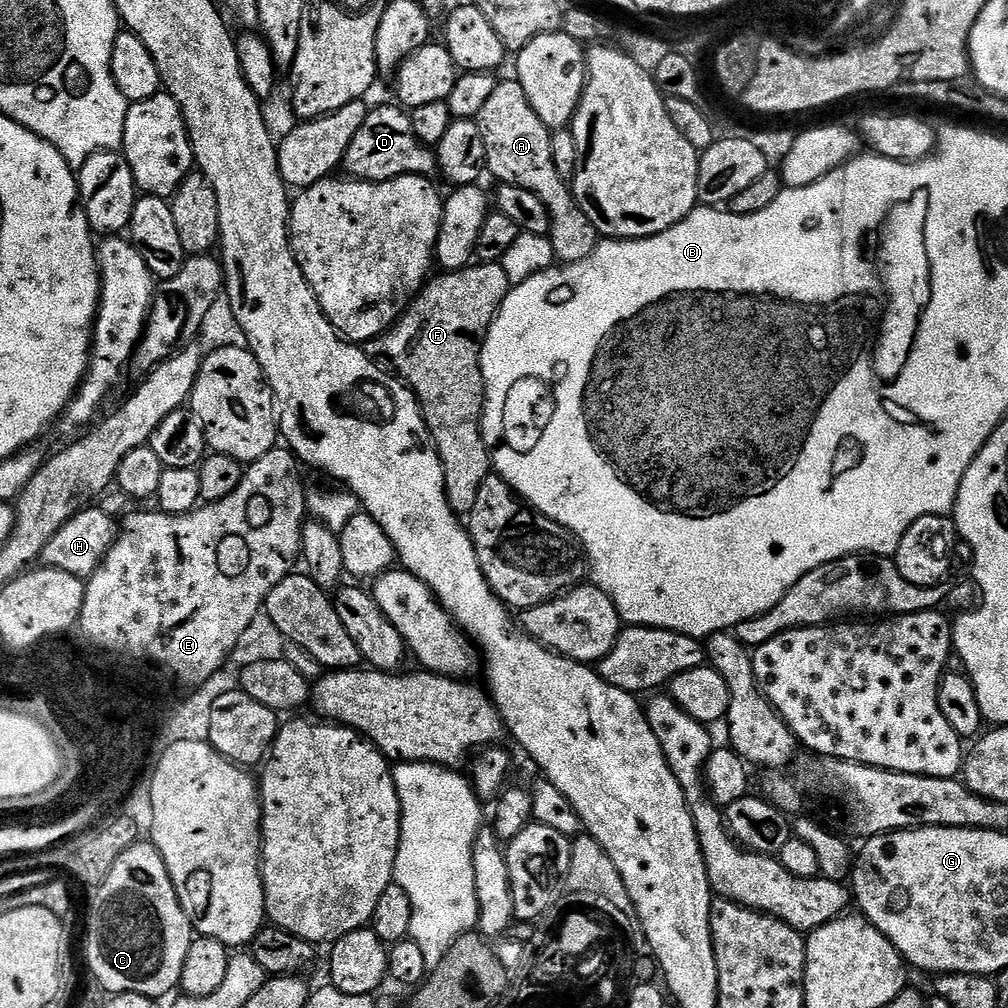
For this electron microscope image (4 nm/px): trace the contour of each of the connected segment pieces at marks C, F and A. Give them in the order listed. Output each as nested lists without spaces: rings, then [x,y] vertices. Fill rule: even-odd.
[[[150,842],[131,844],[91,896],[92,901],[88,904],[88,968],[92,971],[91,979],[108,994],[129,992],[161,998],[167,992],[175,993],[182,978],[186,950],[190,950],[194,939],[194,929],[186,918],[186,910],[182,910],[178,902],[166,862],[162,862],[156,847]]]
[[[476,262],[456,272],[439,275],[433,275],[425,283],[420,295],[409,304],[408,311],[387,332],[383,332],[375,340],[367,341],[366,351],[373,358],[389,360],[397,368],[395,371],[399,379],[412,389],[420,401],[420,411],[424,413],[428,433],[432,435],[432,443],[436,445],[440,464],[444,468],[444,489],[450,506],[458,514],[467,514],[474,510],[478,486],[482,486],[492,468],[492,457],[484,441],[482,423],[485,399],[484,375],[480,369],[480,346],[484,343],[501,302],[508,297],[510,285],[501,263]]]
[[[501,79],[497,83],[494,94],[490,94],[486,106],[482,106],[478,123],[482,130],[482,142],[486,142],[487,175],[492,175],[500,184],[522,186],[522,190],[530,190],[530,194],[538,194],[538,198],[544,200],[548,217],[552,220],[550,239],[555,259],[561,265],[566,265],[590,258],[598,243],[594,222],[582,214],[572,196],[569,181],[558,174],[554,154],[550,154],[552,132],[542,118],[534,114],[526,98],[526,90],[522,90],[516,79]]]

